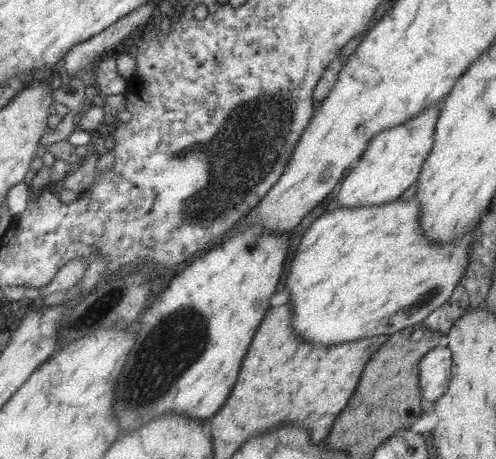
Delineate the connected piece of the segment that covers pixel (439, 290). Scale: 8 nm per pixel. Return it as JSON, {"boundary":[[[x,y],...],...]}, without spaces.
{"boundary":[[[415,197],[395,199],[379,206],[335,208],[333,212],[325,212],[315,218],[315,222],[305,230],[285,278],[285,290],[291,302],[291,330],[301,342],[333,346],[353,338],[390,335],[408,326],[418,326],[429,313],[449,299],[465,271],[473,231],[479,222],[459,238],[439,248],[421,236],[417,206]]]}

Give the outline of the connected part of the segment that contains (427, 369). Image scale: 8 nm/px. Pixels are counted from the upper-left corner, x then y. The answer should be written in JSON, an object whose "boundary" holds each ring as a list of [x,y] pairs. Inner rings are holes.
{"boundary":[[[440,344],[427,351],[419,361],[420,396],[435,403],[449,387],[451,351]]]}

